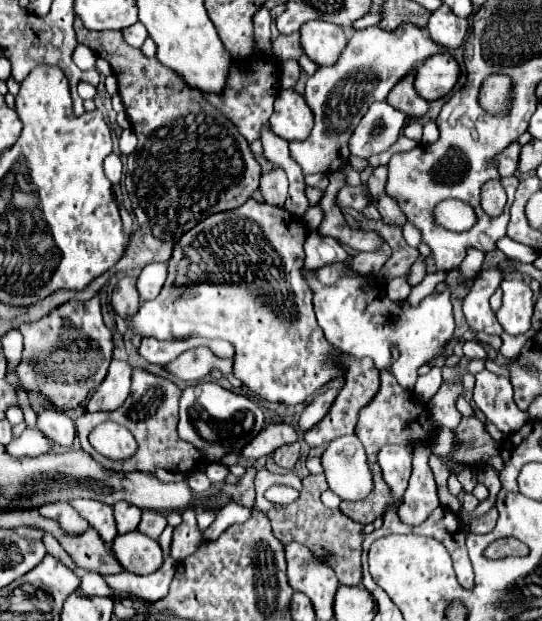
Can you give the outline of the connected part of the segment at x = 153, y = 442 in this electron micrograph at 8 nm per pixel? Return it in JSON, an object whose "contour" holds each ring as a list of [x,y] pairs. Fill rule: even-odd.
{"contour":[[[133,370],[133,376],[131,376],[131,394],[129,398],[123,402],[121,408],[113,410],[113,412],[85,412],[83,416],[79,416],[75,420],[75,426],[77,426],[77,436],[79,436],[79,442],[81,442],[81,448],[87,452],[87,448],[91,450],[91,446],[85,442],[89,432],[105,422],[105,420],[113,420],[121,426],[125,426],[137,440],[139,444],[139,450],[137,454],[131,458],[131,462],[109,462],[109,460],[103,460],[105,466],[109,466],[111,470],[115,472],[133,472],[133,470],[139,470],[139,472],[151,472],[151,470],[157,470],[157,468],[163,468],[163,470],[173,470],[173,472],[191,472],[195,468],[199,468],[203,464],[203,452],[195,450],[195,446],[191,446],[189,442],[183,442],[179,436],[177,436],[177,402],[179,402],[179,394],[181,390],[167,378],[159,378],[159,376],[153,376],[145,370]]]}

